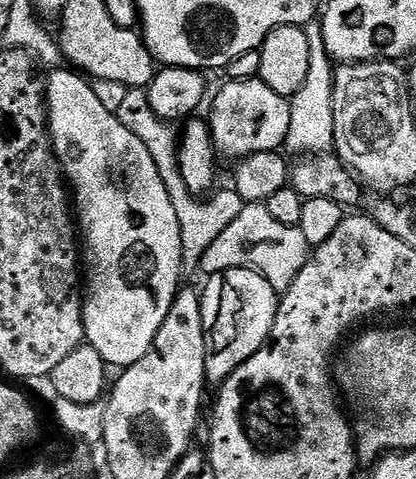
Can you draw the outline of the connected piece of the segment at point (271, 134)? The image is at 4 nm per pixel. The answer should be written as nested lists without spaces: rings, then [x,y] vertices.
[[[258,79],[226,82],[228,85],[210,102],[209,124],[215,152],[220,158],[242,159],[258,153],[276,152],[286,142],[289,131],[290,104],[288,98],[277,95],[267,84]]]

